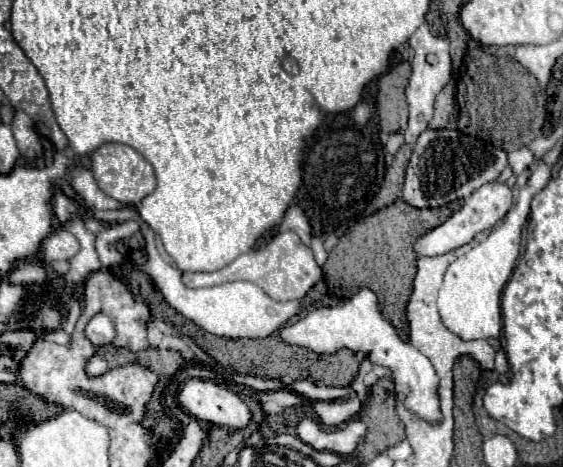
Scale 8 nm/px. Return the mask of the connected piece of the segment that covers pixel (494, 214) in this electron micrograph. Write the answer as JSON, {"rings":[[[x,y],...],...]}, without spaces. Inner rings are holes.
{"rings":[[[497,181],[487,183],[487,185],[479,187],[479,189],[465,201],[465,205],[463,205],[457,213],[453,213],[443,225],[439,225],[439,227],[435,227],[433,231],[429,231],[429,233],[425,233],[423,237],[419,237],[417,243],[415,243],[415,253],[417,253],[419,257],[437,257],[437,255],[443,255],[443,253],[447,253],[447,251],[451,251],[451,249],[461,247],[461,245],[469,243],[477,233],[495,227],[495,223],[505,217],[505,213],[509,211],[511,205],[513,205],[513,195],[511,195],[511,189],[509,189],[507,185],[497,183]]]}

